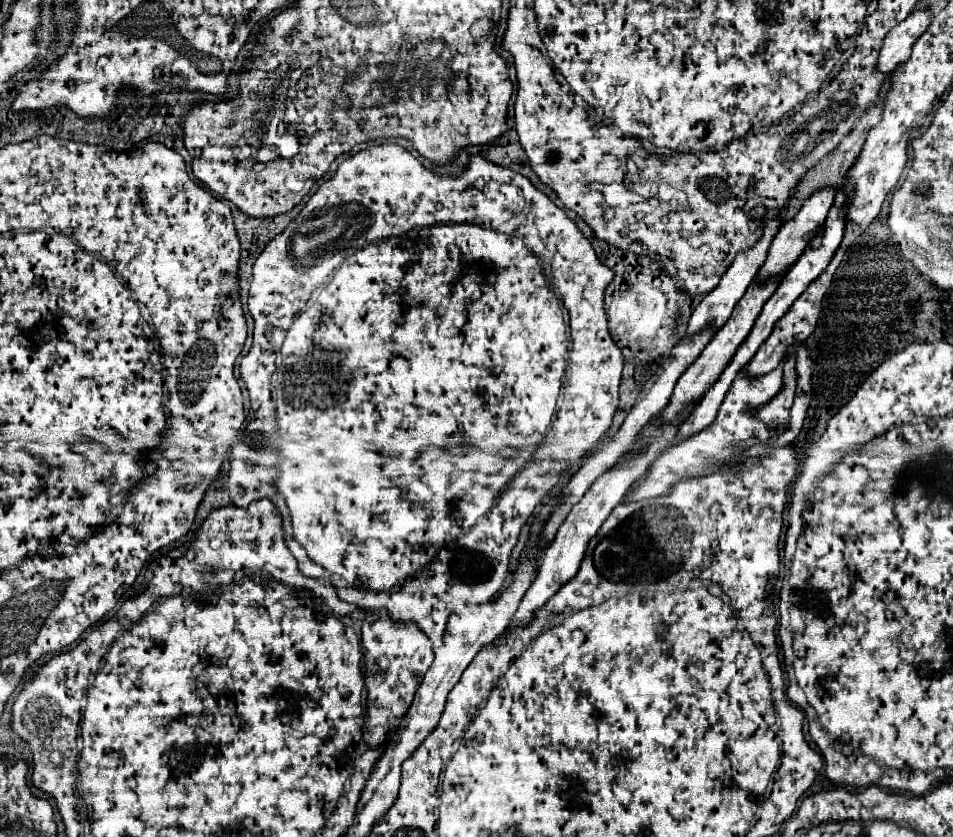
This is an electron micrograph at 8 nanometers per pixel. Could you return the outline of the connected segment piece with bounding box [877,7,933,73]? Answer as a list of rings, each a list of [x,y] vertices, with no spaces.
[[[931,7],[927,9],[917,9],[913,11],[903,23],[899,23],[887,37],[877,61],[877,69],[883,73],[893,71],[899,63],[907,61],[911,53],[911,45],[917,41],[919,35],[925,33],[927,25],[933,19]]]

